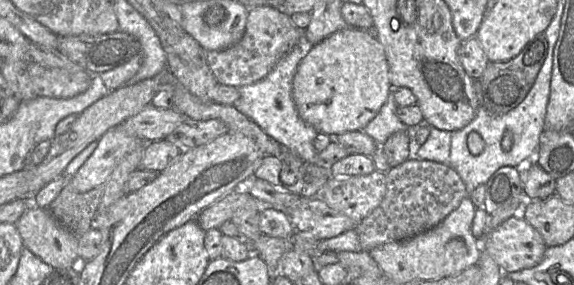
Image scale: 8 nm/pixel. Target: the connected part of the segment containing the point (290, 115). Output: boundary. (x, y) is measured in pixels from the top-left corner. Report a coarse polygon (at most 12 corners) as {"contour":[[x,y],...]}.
{"contour":[[293,47],[233,106],[302,160],[327,166],[292,96]]}

